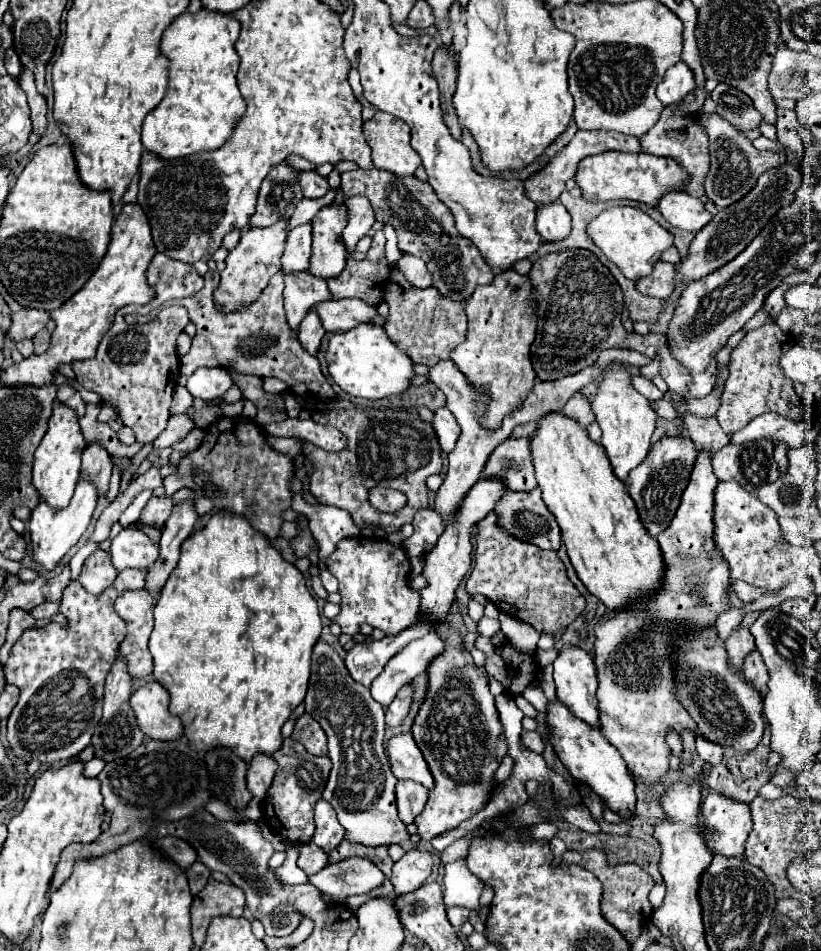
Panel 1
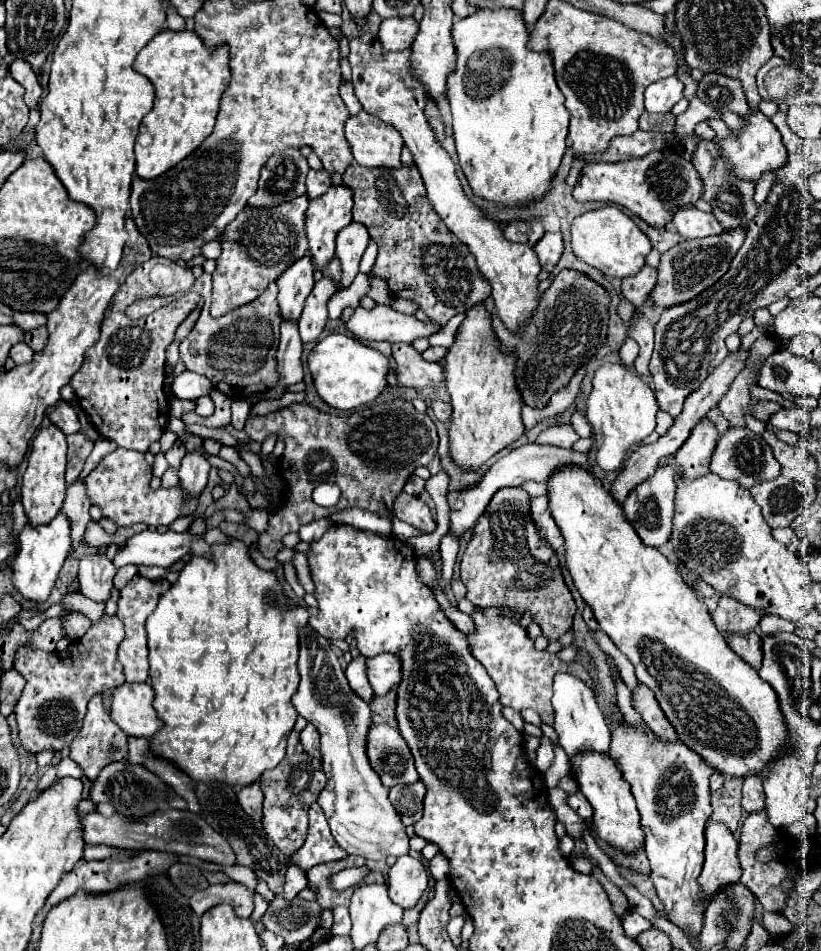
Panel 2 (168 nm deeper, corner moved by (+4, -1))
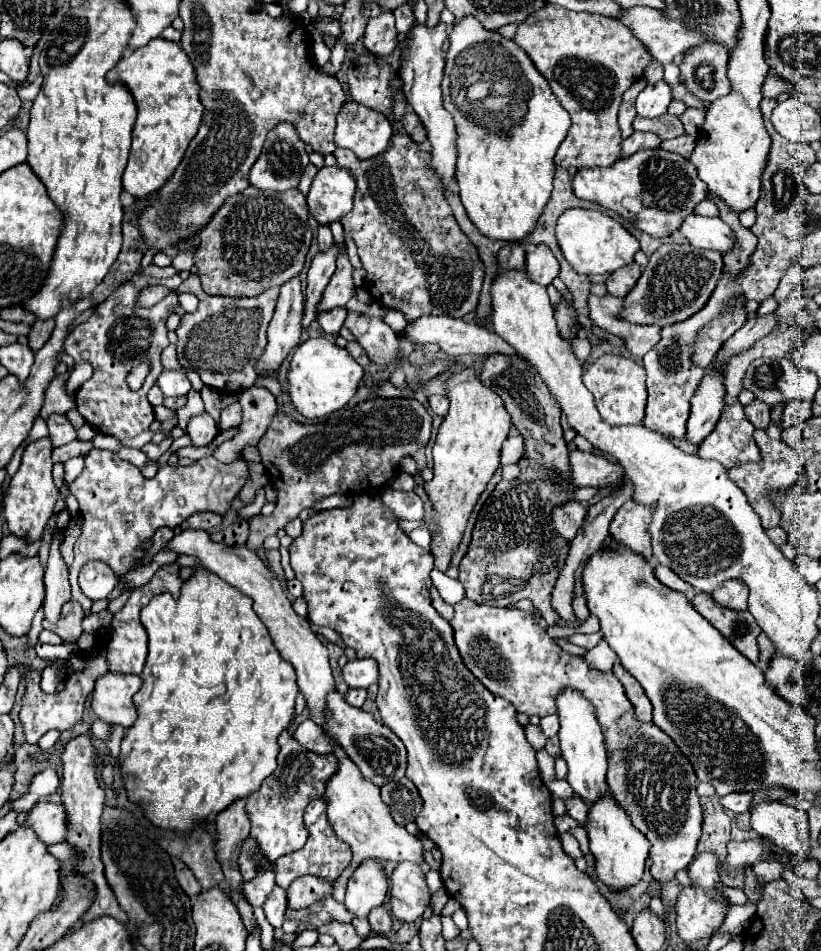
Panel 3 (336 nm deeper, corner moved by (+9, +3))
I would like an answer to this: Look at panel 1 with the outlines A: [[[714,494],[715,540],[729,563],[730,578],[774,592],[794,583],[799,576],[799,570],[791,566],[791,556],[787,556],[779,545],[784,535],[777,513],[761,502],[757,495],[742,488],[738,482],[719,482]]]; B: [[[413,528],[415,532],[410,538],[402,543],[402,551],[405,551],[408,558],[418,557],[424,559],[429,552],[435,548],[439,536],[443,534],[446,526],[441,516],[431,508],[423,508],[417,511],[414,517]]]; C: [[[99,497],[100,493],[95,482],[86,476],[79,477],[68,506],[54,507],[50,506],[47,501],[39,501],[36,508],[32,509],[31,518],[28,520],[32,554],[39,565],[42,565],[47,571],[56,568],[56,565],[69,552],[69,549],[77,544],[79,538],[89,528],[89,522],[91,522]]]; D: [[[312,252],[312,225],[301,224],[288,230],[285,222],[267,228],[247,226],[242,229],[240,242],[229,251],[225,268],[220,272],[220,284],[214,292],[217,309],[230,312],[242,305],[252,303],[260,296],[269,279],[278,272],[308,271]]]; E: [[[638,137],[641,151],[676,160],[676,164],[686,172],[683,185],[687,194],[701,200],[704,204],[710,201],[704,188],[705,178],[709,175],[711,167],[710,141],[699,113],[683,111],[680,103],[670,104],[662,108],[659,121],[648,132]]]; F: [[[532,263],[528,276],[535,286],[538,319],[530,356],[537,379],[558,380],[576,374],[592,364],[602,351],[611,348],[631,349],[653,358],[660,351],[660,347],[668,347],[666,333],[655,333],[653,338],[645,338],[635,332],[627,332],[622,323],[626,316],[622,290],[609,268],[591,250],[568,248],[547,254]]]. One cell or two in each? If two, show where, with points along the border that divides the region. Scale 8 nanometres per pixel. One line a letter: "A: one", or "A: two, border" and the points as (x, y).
A: one
B: one
C: one
D: two, border (289, 230), (286, 233), (284, 250), (280, 257), (282, 271)
E: one
F: one

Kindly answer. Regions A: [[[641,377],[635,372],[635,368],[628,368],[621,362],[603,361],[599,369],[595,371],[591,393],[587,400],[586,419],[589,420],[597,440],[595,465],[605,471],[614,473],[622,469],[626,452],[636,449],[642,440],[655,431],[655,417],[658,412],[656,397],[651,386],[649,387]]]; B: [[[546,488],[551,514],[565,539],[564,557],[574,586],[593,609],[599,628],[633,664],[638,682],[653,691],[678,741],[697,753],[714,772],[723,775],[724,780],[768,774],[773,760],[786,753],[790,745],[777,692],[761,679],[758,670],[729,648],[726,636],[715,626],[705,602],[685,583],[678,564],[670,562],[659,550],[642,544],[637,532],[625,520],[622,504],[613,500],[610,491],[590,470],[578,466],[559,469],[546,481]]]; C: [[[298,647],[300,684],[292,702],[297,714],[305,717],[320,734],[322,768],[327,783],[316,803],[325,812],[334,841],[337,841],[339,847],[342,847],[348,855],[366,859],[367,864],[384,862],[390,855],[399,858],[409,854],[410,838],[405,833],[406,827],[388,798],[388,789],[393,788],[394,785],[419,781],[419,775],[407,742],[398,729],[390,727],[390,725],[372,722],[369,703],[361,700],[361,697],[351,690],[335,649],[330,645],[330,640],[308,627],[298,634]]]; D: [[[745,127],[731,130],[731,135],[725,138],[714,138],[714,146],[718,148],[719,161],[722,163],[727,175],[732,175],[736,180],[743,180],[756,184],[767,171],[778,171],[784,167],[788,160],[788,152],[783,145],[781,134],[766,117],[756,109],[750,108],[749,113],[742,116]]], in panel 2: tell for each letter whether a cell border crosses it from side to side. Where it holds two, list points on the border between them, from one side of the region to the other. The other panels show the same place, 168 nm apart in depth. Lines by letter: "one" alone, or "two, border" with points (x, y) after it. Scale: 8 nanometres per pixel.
A: one
B: one
C: two, border (371, 721), (365, 734), (365, 755), (378, 779), (388, 788)
D: one

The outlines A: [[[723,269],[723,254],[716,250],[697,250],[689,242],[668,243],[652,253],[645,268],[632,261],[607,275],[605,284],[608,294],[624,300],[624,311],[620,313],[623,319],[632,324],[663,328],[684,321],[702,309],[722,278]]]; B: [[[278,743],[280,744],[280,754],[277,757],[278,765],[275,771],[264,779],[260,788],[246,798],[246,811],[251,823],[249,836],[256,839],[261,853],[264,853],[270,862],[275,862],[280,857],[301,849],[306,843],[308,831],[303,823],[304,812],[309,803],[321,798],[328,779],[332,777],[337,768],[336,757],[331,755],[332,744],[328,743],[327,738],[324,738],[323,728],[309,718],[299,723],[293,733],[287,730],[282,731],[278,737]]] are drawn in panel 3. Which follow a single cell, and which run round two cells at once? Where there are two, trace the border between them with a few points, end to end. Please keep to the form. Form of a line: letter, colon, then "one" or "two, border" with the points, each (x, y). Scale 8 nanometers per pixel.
A: two, border (643, 268), (634, 286), (623, 298)
B: two, border (293, 733), (292, 735), (307, 750), (318, 754), (330, 754)

